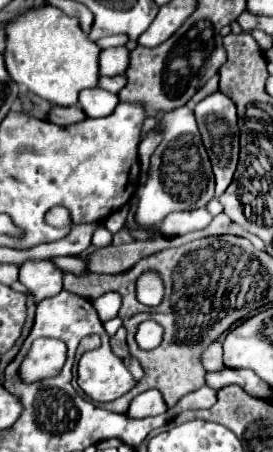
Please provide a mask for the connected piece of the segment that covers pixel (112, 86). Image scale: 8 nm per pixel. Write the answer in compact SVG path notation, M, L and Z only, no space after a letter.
M119 74L119 76L111 76L111 78L101 76L97 86L99 86L99 88L103 88L103 90L107 90L107 92L117 94L117 92L119 92L119 90L125 86L125 76L123 76L123 74Z

